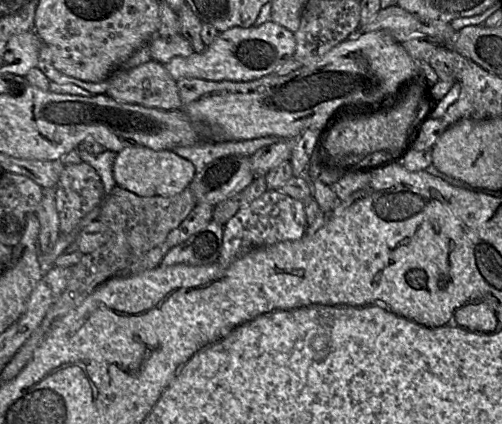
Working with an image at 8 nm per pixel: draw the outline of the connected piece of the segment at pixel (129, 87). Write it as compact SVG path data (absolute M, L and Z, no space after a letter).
M150 60L128 70L115 70L109 78L106 95L116 101L160 110L179 110L181 98L175 80L163 64Z

